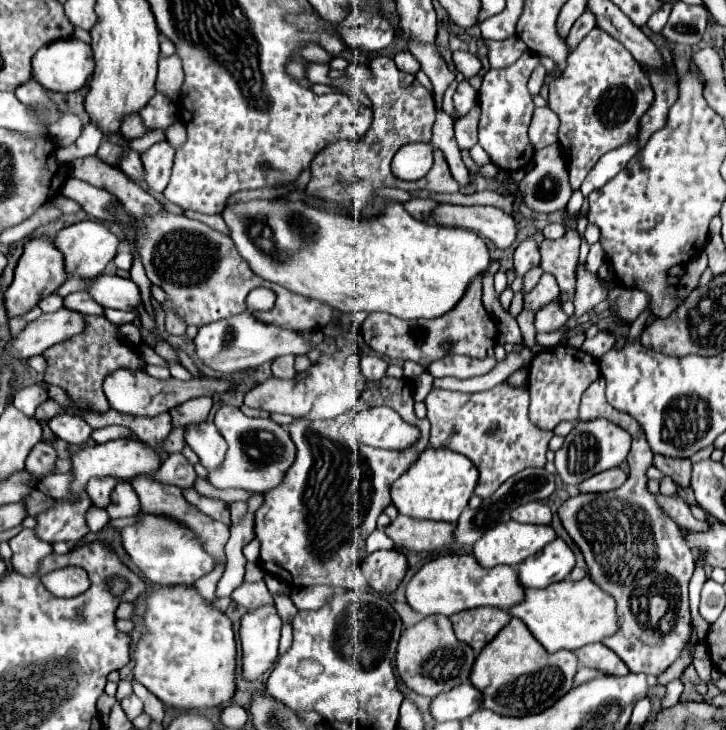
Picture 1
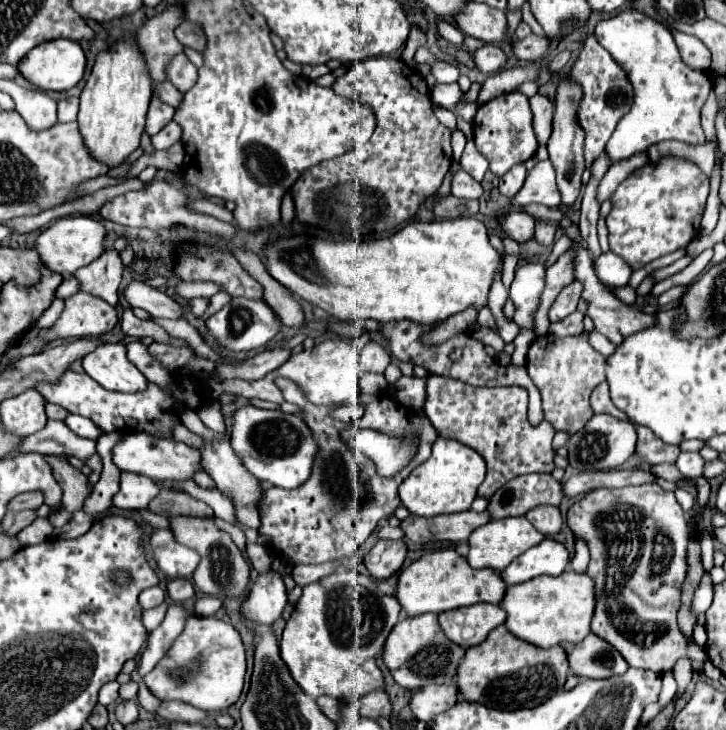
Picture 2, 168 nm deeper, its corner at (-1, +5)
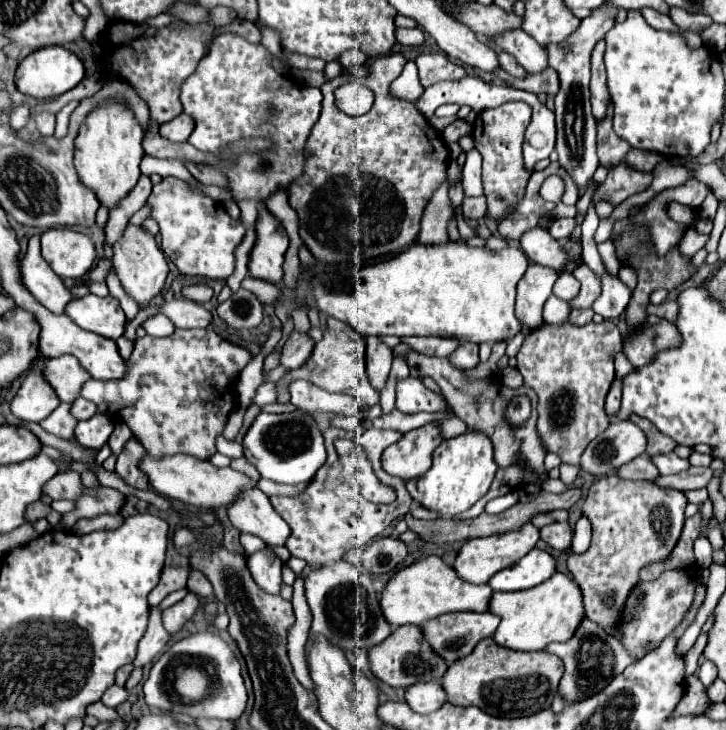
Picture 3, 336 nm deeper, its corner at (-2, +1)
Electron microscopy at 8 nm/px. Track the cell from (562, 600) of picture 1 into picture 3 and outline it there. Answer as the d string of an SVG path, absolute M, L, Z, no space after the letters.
M555 573L545 583L531 587L531 591L493 593L489 611L501 617L493 639L503 647L519 651L539 651L553 641L571 639L571 635L575 635L575 627L579 627L581 619L585 617L583 593L579 591L579 585L565 573Z

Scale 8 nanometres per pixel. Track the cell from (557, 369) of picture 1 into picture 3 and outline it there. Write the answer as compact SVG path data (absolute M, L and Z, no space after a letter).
M613 321L585 327L547 325L527 333L521 351L517 353L517 369L525 385L533 387L539 397L537 431L545 451L553 451L565 463L579 465L579 457L593 437L603 433L609 419L603 411L605 395L615 379L613 353L621 351L621 331Z

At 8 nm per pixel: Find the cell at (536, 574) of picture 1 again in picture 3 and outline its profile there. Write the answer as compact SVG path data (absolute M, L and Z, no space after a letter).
M533 549L521 557L513 567L493 575L489 581L493 591L521 591L531 589L557 573L555 557L543 549Z

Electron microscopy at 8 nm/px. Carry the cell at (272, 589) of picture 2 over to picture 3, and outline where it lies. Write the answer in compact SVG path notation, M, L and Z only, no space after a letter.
M269 547L261 549L259 553L253 553L247 557L247 567L255 579L255 583L271 593L271 595L279 595L283 579L281 579L281 569L283 569L283 561L279 557L275 557L271 553Z

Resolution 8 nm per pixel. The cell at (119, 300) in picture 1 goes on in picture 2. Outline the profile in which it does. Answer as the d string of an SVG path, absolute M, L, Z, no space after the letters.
M132 281L126 287L124 295L132 307L146 309L154 319L180 319L184 313L184 307L172 295L154 289L142 281Z

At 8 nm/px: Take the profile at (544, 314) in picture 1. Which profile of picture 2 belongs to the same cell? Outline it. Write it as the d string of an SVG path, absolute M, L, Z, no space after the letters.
M574 281L570 287L566 287L558 299L554 301L554 305L550 307L550 321L562 321L566 315L574 313L576 311L576 305L580 301L580 295L582 295L582 281Z

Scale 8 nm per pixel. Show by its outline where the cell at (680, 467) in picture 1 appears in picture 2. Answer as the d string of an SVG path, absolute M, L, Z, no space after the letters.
M636 425L638 431L638 447L636 453L640 455L640 459L648 461L650 465L656 463L674 463L674 459L680 453L678 445L668 445L662 439L658 439L648 427L644 425Z

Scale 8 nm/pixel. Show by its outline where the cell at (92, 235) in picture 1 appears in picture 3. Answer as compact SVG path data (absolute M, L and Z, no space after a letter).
M57 227L41 235L41 255L61 279L79 279L93 267L97 251L89 235Z

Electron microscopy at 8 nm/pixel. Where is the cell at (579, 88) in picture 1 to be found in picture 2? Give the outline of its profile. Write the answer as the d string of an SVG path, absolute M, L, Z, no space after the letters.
M592 35L584 41L584 49L582 49L578 61L574 63L570 77L574 81L578 81L584 91L584 97L578 107L578 117L580 117L582 129L586 131L586 165L590 165L590 159L594 159L594 155L598 155L598 151L604 151L604 147L606 147L610 135L614 133L614 127L622 119L622 115L626 115L626 111L630 111L630 107L634 103L634 93L632 93L630 81L626 79L626 73L622 71L622 67L618 67L618 63L614 63L610 53Z

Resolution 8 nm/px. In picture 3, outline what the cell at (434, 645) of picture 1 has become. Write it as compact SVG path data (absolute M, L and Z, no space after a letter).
M403 625L391 631L391 635L369 649L369 667L375 677L379 677L383 683L391 687L409 687L411 683L421 683L421 681L443 681L443 675L447 671L445 659L439 659L425 643L423 639L423 629L419 625Z

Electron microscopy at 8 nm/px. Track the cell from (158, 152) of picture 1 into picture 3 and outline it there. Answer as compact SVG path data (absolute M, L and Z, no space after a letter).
M181 113L181 115L177 115L175 119L163 123L163 125L159 127L159 133L161 133L165 139L169 139L169 141L187 141L189 135L191 135L191 131L193 131L193 127L195 127L195 125L193 125L191 117Z

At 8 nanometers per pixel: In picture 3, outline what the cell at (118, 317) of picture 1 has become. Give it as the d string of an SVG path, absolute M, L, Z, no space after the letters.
M161 313L145 319L141 327L143 327L143 329L147 331L147 335L151 335L151 337L169 337L169 335L173 335L173 331L175 331L173 323L171 323L165 315L161 315Z

